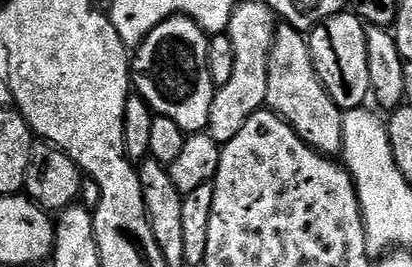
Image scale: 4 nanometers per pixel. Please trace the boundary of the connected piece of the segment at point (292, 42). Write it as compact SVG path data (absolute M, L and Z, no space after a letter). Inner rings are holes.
M281 23L270 50L267 107L284 119L316 152L332 158L342 149L344 112L333 102L318 78L305 33Z

